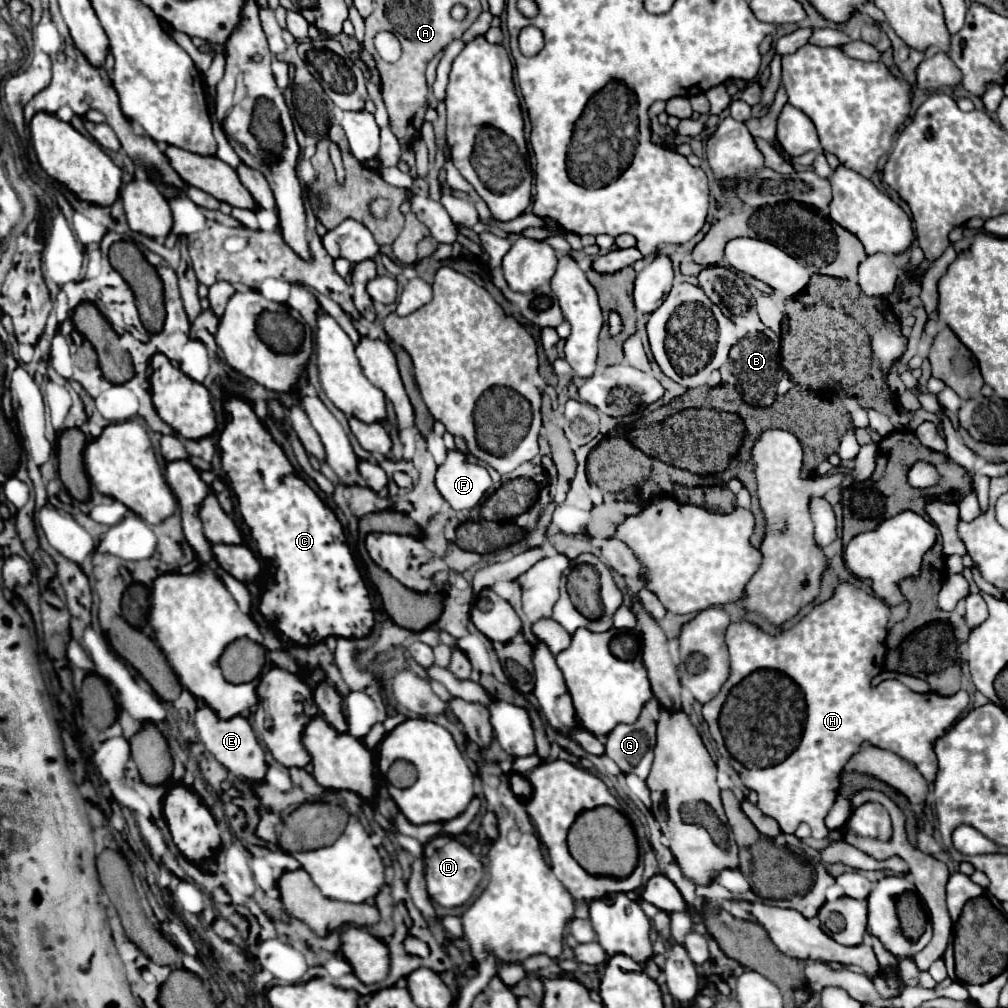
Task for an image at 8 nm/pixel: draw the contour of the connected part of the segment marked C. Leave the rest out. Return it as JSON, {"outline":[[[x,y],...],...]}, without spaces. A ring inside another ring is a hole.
{"outline":[[[226,394],[224,410],[228,414],[228,422],[218,440],[222,468],[226,470],[230,484],[238,496],[240,514],[244,522],[250,526],[250,532],[258,542],[260,556],[274,568],[268,588],[260,600],[260,612],[278,630],[282,638],[288,638],[300,646],[318,644],[328,636],[364,638],[374,624],[372,604],[336,514],[294,472],[284,450],[280,448],[280,444],[276,444],[276,440],[262,424],[262,420],[256,416],[248,400]]]}

